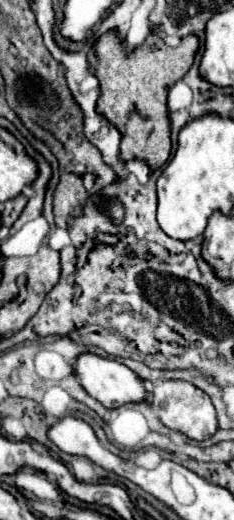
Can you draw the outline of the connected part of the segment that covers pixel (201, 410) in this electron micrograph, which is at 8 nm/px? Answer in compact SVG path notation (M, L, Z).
M183 380L155 382L151 408L167 428L177 430L191 440L203 442L217 432L217 414L215 414L215 408L209 400L209 396L203 390L199 390L197 386L193 386L191 382L183 382Z

